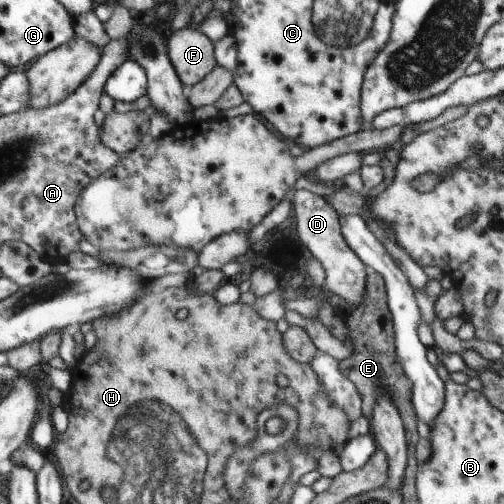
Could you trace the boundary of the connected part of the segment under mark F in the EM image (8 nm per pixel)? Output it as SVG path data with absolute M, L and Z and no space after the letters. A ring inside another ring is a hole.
M183 27L168 34L168 55L182 84L187 88L212 70L215 46L193 27Z

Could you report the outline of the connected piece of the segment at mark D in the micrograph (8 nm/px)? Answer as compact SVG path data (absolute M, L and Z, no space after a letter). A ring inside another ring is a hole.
M305 189L296 190L291 203L293 214L295 214L295 232L297 232L299 240L303 242L303 246L323 267L324 283L322 288L343 298L343 302L346 304L345 308L355 309L364 297L368 269L341 236L338 214L335 209L325 198Z

